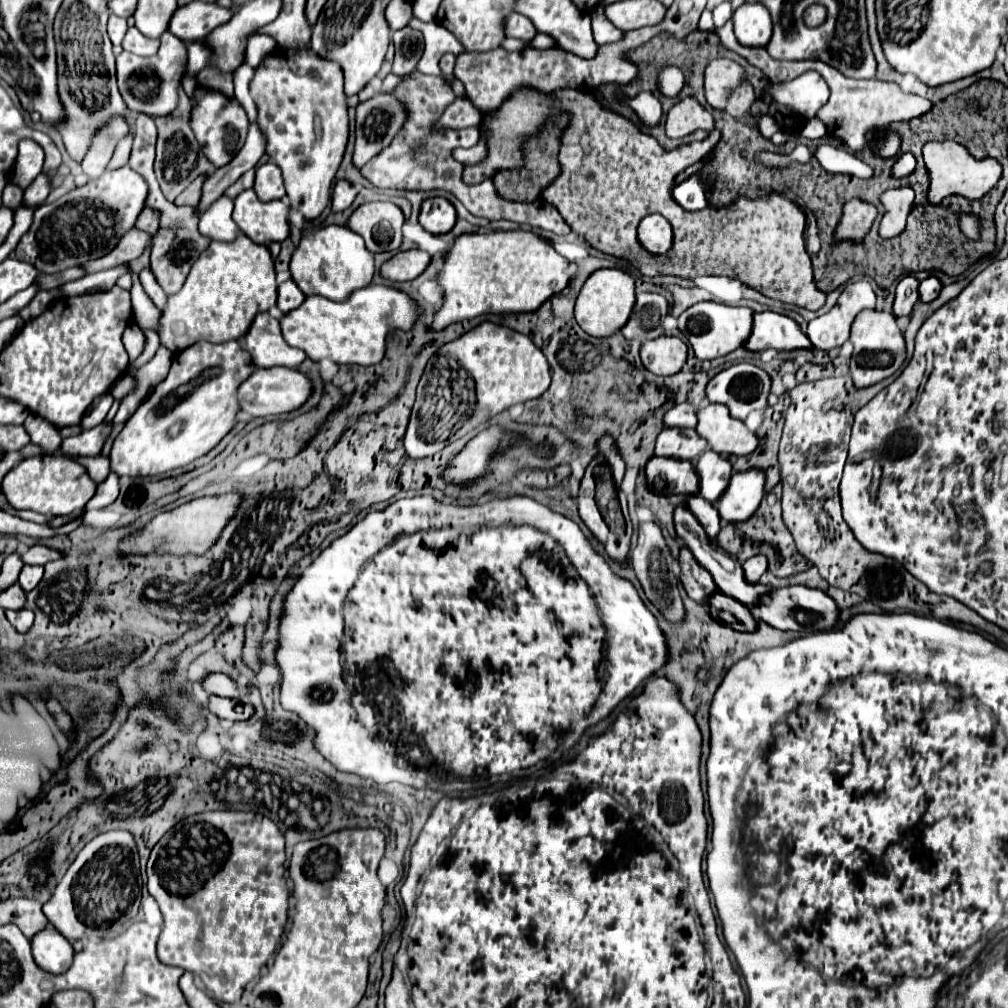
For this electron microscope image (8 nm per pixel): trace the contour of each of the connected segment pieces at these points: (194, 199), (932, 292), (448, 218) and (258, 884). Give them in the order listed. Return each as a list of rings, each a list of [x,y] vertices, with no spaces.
[[[201,175],[197,177],[197,181],[193,181],[177,199],[175,199],[175,205],[199,205],[199,199],[201,199],[201,187],[203,187],[203,181],[205,181],[207,175]]]
[[[927,277],[927,279],[923,279],[921,285],[919,285],[919,299],[921,299],[923,303],[929,303],[929,301],[933,301],[933,299],[939,295],[939,291],[941,291],[939,279]]]
[[[433,197],[427,199],[421,207],[419,213],[419,223],[425,231],[433,233],[433,235],[441,235],[441,233],[449,233],[455,225],[455,207],[443,199],[443,197]]]
[[[203,811],[203,813],[189,815],[183,821],[179,821],[173,829],[169,829],[157,841],[157,845],[151,851],[151,857],[149,857],[149,863],[147,863],[147,877],[149,877],[147,887],[149,887],[151,897],[159,903],[163,919],[165,919],[165,927],[163,927],[163,933],[159,937],[159,943],[157,943],[157,957],[165,965],[181,967],[181,969],[193,973],[195,987],[203,991],[217,1007],[220,1007],[219,1002],[235,1003],[237,999],[241,999],[241,995],[245,991],[245,985],[259,975],[263,965],[267,965],[267,961],[275,953],[275,947],[277,947],[277,943],[283,935],[283,929],[285,929],[285,923],[287,923],[287,897],[289,897],[287,881],[285,881],[285,851],[283,851],[283,845],[285,845],[283,833],[263,813],[253,813],[253,811]]]

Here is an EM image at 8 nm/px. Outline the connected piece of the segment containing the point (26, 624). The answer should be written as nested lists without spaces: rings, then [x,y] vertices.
[[[19,609],[19,611],[5,611],[9,623],[19,631],[19,633],[25,633],[31,629],[33,625],[33,611],[29,609]]]

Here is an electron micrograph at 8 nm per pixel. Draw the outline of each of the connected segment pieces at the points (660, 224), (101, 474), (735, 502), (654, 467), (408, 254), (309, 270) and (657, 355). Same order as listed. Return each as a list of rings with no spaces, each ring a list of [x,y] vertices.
[[[647,215],[639,225],[641,245],[651,253],[665,253],[671,247],[671,225],[661,215]]]
[[[95,455],[95,457],[72,457],[77,462],[81,463],[83,467],[87,468],[89,471],[89,475],[97,481],[97,483],[101,483],[101,481],[105,481],[105,477],[109,475],[109,457],[105,457],[105,455]]]
[[[761,469],[733,473],[727,489],[717,499],[719,517],[727,523],[747,521],[759,507],[765,491],[765,475]]]
[[[653,455],[647,465],[645,465],[645,473],[647,473],[647,483],[651,485],[655,475],[663,473],[667,475],[667,489],[661,491],[663,495],[691,495],[699,489],[699,477],[695,477],[695,467],[691,465],[691,461],[679,461],[675,457],[657,457]]]
[[[409,249],[409,251],[397,253],[387,263],[383,263],[381,275],[391,281],[411,281],[419,277],[429,263],[431,263],[431,255],[427,251]]]
[[[329,225],[315,233],[313,241],[301,241],[289,263],[291,279],[307,295],[323,295],[333,301],[347,301],[353,291],[373,283],[375,257],[365,249],[363,237],[347,229],[345,225]]]
[[[657,337],[641,347],[643,365],[655,375],[675,375],[687,361],[687,345],[679,337]]]

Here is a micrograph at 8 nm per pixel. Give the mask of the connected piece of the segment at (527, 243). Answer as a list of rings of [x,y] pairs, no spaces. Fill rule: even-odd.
[[[511,229],[493,233],[467,233],[455,239],[445,265],[437,277],[445,289],[445,303],[435,313],[431,329],[441,331],[451,323],[473,319],[483,313],[531,313],[553,295],[561,293],[573,279],[569,261],[559,255],[547,239],[533,231]]]

